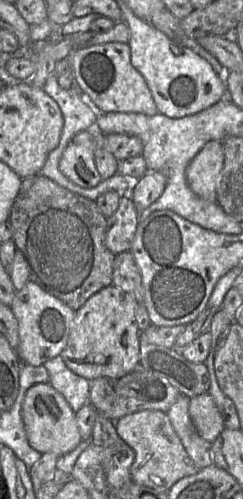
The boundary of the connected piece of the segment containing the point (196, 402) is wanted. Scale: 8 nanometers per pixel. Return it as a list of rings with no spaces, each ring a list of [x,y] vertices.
[[[208,392],[190,398],[189,416],[198,435],[210,443],[224,429],[222,414]]]

